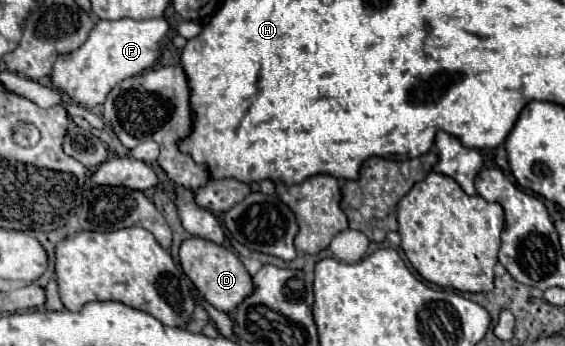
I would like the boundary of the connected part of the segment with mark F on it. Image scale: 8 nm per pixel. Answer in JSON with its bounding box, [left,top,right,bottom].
[52,16,170,108]

